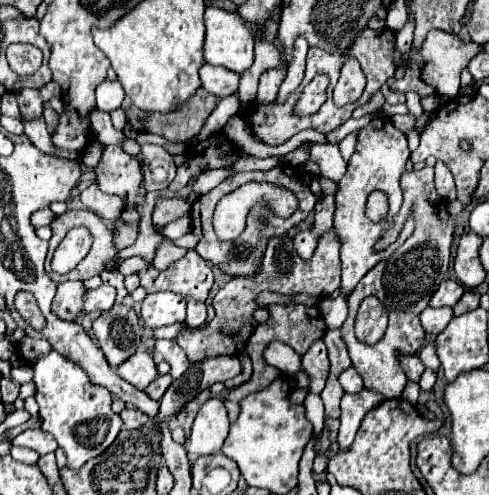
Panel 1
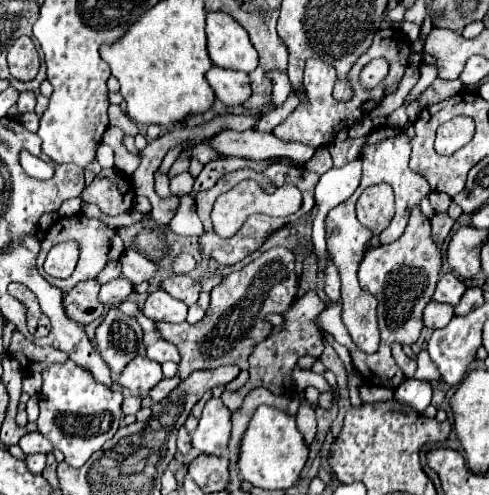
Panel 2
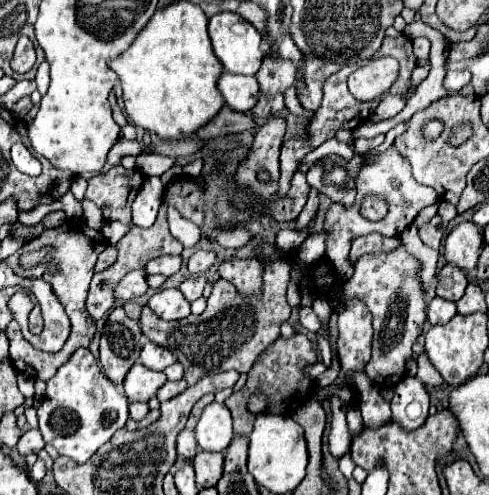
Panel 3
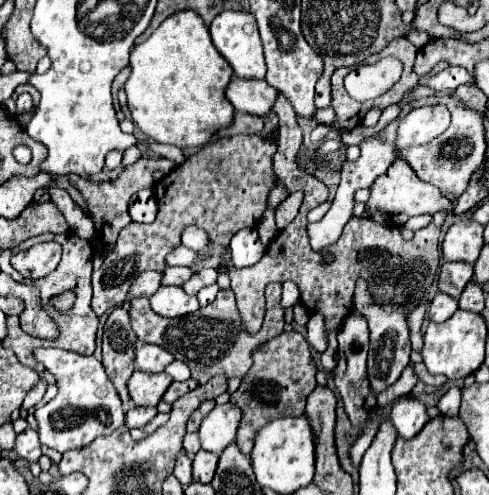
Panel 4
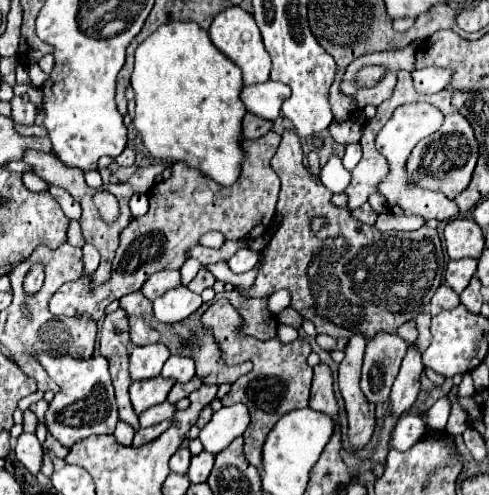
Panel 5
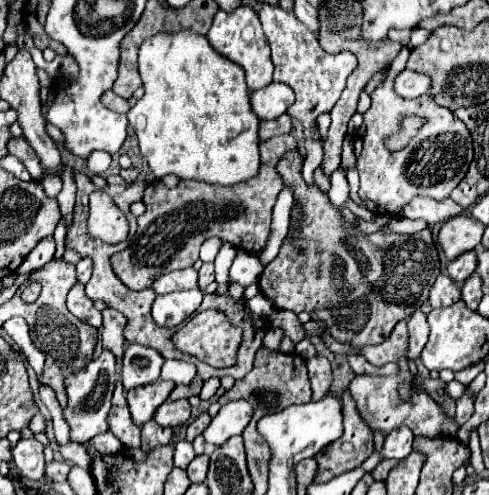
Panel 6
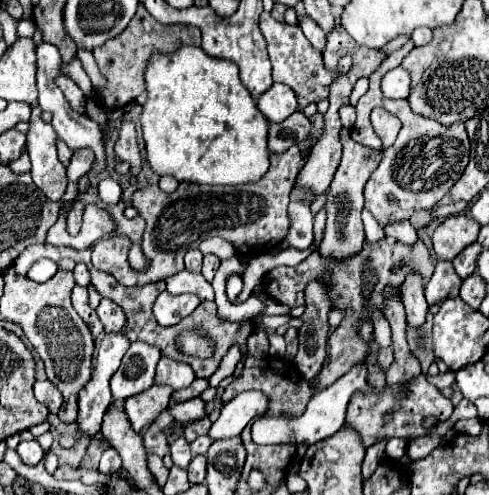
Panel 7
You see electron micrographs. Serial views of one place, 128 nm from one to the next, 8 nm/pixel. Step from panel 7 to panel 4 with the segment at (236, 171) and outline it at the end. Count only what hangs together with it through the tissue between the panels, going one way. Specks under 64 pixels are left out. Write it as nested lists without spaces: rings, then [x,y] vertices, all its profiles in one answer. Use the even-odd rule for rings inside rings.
[[[176,12],[174,16],[164,20],[146,42],[132,48],[130,64],[132,64],[132,74],[126,80],[124,90],[128,94],[128,108],[132,112],[132,122],[154,142],[174,144],[182,150],[202,148],[208,142],[212,142],[218,136],[218,130],[228,128],[232,124],[234,108],[238,112],[246,112],[254,116],[268,114],[280,94],[266,80],[242,80],[236,76],[232,78],[234,72],[230,64],[214,48],[208,28],[194,12]]]

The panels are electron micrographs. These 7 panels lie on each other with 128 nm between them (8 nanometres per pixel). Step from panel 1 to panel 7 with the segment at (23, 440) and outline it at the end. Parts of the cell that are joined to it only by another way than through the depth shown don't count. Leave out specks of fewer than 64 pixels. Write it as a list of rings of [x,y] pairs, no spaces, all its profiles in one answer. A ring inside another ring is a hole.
[[[36,440],[20,442],[18,448],[16,448],[16,452],[20,454],[22,462],[28,464],[28,466],[36,466],[42,460],[42,456],[44,456],[44,450],[42,450],[42,446]]]

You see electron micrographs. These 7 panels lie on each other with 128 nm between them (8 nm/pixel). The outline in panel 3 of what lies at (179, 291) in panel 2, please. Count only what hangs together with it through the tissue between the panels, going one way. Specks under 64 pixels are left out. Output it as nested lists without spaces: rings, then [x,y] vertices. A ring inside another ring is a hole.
[[[194,274],[180,284],[180,292],[186,296],[188,302],[194,302],[198,296],[202,296],[202,290],[206,284],[208,284],[208,278],[204,274]]]

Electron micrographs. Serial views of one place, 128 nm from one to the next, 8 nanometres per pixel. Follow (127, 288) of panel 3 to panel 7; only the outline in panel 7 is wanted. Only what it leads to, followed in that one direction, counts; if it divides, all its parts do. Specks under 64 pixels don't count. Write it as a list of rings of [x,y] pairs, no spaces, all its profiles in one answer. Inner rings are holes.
[[[182,270],[180,274],[174,274],[172,278],[166,278],[168,292],[170,294],[196,294],[202,302],[214,300],[214,290],[208,280],[204,280],[202,274],[192,274]]]

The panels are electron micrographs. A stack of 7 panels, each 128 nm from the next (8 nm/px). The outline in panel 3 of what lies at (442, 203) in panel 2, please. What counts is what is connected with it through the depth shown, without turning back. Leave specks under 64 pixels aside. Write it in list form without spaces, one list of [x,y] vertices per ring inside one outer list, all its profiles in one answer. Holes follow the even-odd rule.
[[[438,202],[436,204],[432,204],[432,206],[428,206],[426,210],[422,210],[418,216],[416,216],[416,220],[414,220],[414,224],[420,228],[420,226],[424,226],[426,222],[430,222],[434,216],[436,216],[436,210],[438,210]]]

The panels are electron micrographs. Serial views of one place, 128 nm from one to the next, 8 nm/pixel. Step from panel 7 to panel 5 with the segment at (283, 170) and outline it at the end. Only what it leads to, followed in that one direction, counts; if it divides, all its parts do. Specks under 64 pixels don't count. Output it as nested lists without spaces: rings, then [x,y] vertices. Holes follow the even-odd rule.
[[[268,132],[266,136],[258,138],[258,140],[244,140],[244,148],[248,150],[246,162],[244,162],[244,170],[238,176],[236,184],[232,184],[230,188],[216,184],[214,180],[208,180],[206,176],[200,176],[200,172],[192,172],[190,168],[184,168],[184,164],[176,164],[172,170],[172,176],[160,184],[156,184],[150,192],[150,210],[148,214],[134,218],[128,228],[122,232],[120,236],[120,246],[116,250],[114,262],[112,262],[112,280],[110,284],[104,284],[96,290],[88,288],[88,280],[90,278],[78,278],[76,281],[63,284],[58,292],[52,296],[50,300],[50,312],[54,312],[54,316],[76,316],[76,314],[88,314],[92,320],[100,320],[104,316],[104,308],[106,304],[110,304],[112,300],[118,300],[124,294],[136,292],[142,288],[142,284],[160,270],[180,270],[182,264],[188,260],[188,252],[198,246],[200,238],[210,232],[210,230],[218,230],[226,236],[226,240],[256,240],[262,238],[268,228],[272,226],[272,220],[276,216],[276,202],[278,202],[278,192],[280,192],[280,178],[276,176],[276,172],[272,172],[270,168],[270,158],[276,154],[276,148],[280,144],[282,136],[276,132]]]

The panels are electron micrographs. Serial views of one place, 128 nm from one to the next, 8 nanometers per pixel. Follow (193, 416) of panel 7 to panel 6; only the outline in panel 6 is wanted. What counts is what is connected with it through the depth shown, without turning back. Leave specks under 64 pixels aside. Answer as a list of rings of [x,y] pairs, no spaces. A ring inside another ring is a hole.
[[[184,398],[184,400],[166,400],[158,410],[156,410],[156,416],[154,420],[160,424],[160,426],[182,426],[188,422],[192,414],[192,406],[190,402]]]

